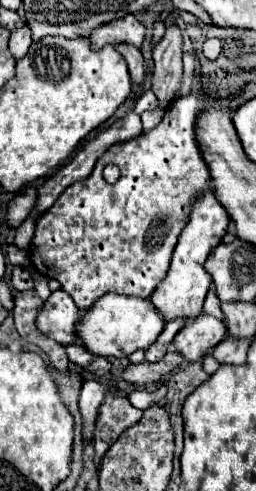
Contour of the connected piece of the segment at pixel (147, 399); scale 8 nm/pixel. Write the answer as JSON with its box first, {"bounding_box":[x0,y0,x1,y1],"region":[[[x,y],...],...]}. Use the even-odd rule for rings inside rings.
{"bounding_box":[128,382,167,410],"region":[[[167,382],[161,384],[155,393],[146,393],[145,391],[134,390],[128,395],[130,403],[140,409],[145,410],[148,406],[158,403],[167,394]]]}

